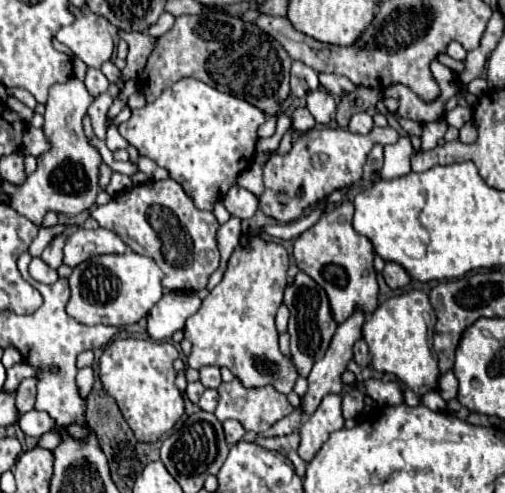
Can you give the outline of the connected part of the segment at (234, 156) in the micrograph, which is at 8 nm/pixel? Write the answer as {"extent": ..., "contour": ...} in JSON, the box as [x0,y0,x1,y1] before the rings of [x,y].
{"extent":[118,77,266,211],"contour":[[[184,77],[172,87],[164,89],[164,93],[154,103],[148,103],[142,109],[134,109],[132,117],[126,123],[122,123],[118,131],[130,145],[138,149],[138,153],[150,157],[160,167],[164,167],[170,173],[170,179],[182,185],[182,189],[192,197],[198,209],[212,211],[214,203],[220,201],[236,183],[238,173],[252,165],[256,157],[256,131],[264,121],[266,115],[254,105],[246,103],[244,99],[220,93],[198,79]]]}

